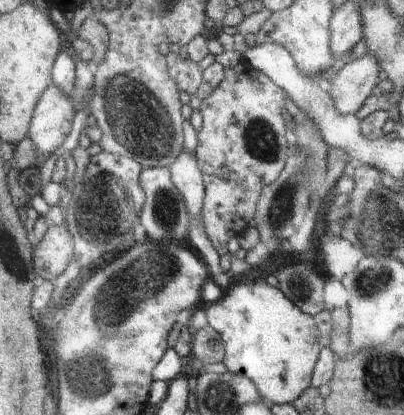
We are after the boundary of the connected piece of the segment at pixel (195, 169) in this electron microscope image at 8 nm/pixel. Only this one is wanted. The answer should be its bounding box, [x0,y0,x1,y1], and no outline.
[173,151,206,220]

